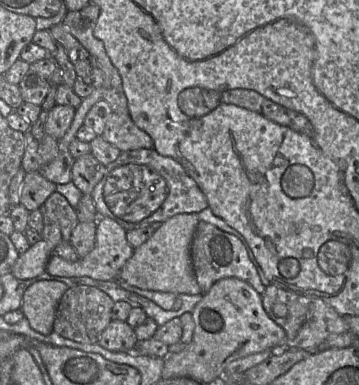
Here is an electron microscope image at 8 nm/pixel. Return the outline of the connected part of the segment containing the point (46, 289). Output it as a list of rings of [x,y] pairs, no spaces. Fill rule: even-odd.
[[[41,280],[25,290],[21,311],[33,330],[43,335],[53,332],[58,304],[68,288],[60,281]]]

